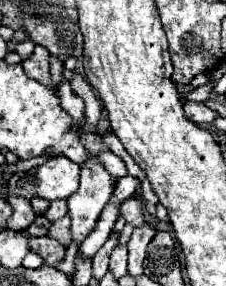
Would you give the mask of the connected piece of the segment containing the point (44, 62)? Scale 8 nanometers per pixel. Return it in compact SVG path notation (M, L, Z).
M36 46L34 52L26 60L22 60L22 68L24 68L26 76L30 76L32 80L38 80L38 82L46 84L48 88L52 88L50 86L48 60L50 60L50 52L46 52L46 48L42 48L42 46Z

